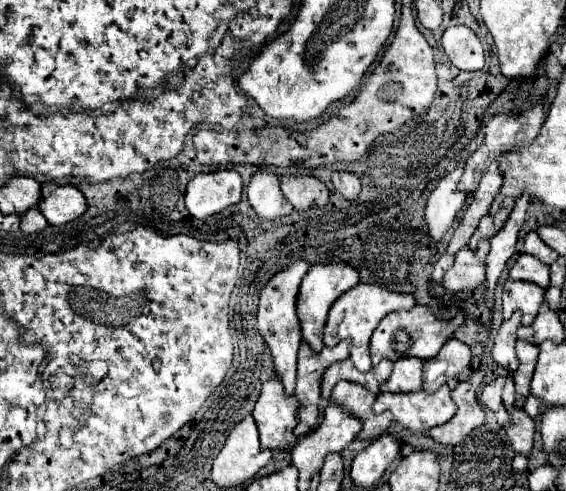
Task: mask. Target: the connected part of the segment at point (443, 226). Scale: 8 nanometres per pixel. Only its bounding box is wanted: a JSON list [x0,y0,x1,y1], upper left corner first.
[424,167,466,241]

